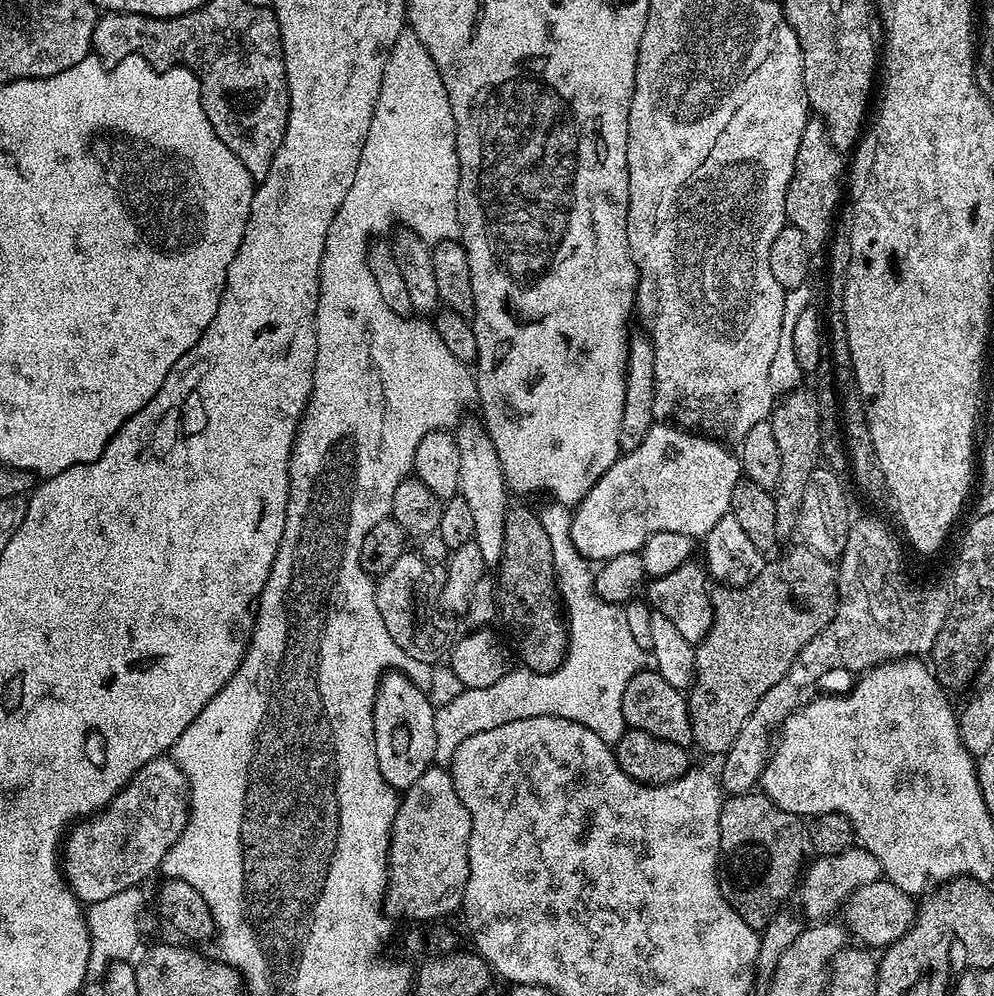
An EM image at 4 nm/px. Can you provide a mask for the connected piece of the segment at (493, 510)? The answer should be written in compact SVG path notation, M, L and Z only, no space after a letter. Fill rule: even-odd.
M470 416L461 419L454 432L454 440L460 454L459 495L462 496L473 516L475 538L474 546L483 565L499 565L503 556L504 526L510 507L510 492L504 478L498 452L484 430L483 423ZM475 418L475 419L474 419Z

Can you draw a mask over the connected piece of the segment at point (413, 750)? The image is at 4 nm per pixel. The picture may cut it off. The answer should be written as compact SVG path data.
M389 670L380 677L380 685L376 691L374 702L374 738L376 739L376 757L378 770L382 770L382 778L391 788L406 790L422 778L428 768L433 767L435 761L435 730L434 720L436 708L428 701L429 693L423 688L414 686L412 682L400 672Z

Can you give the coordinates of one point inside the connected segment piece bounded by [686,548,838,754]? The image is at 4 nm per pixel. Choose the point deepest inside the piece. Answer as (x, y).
(757, 630)

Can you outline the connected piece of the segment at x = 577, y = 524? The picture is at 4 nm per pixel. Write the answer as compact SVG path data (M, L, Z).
M667 422L653 424L646 438L636 450L623 453L614 466L594 482L590 494L575 505L570 516L568 533L572 535L574 546L590 562L603 562L618 558L618 554L639 552L644 543L654 534L686 534L693 538L703 538L714 526L732 510L734 486L742 478L742 469L737 453L727 452L718 440L709 440L678 428Z

